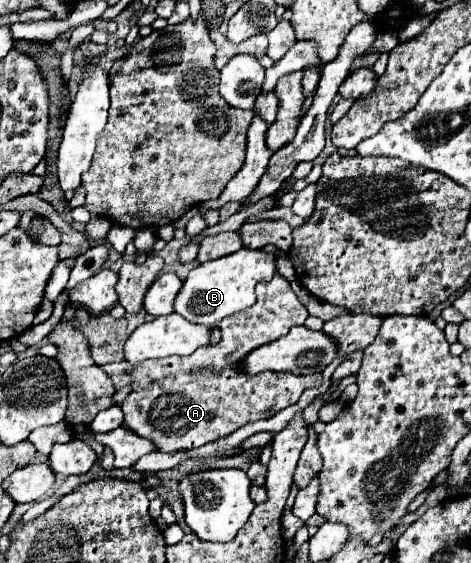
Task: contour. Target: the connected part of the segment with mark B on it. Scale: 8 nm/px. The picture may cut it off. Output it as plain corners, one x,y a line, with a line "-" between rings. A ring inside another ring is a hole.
247,247
237,253
201,263
189,271
183,281
181,291
175,297
175,313
183,315
191,323
217,327
221,319
239,313
255,303
255,285
259,281
269,281
275,273
275,257
261,251
251,251

